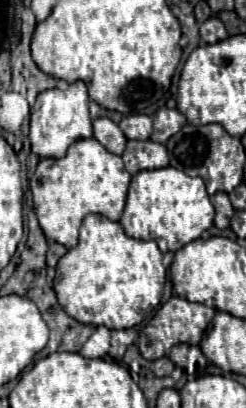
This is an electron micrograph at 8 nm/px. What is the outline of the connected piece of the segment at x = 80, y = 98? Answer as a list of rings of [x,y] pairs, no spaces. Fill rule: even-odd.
[[[81,80],[69,84],[65,90],[51,88],[39,92],[37,102],[31,108],[31,132],[29,132],[31,150],[35,154],[45,158],[61,158],[73,142],[91,136],[93,128],[89,118],[89,94],[87,86]]]

